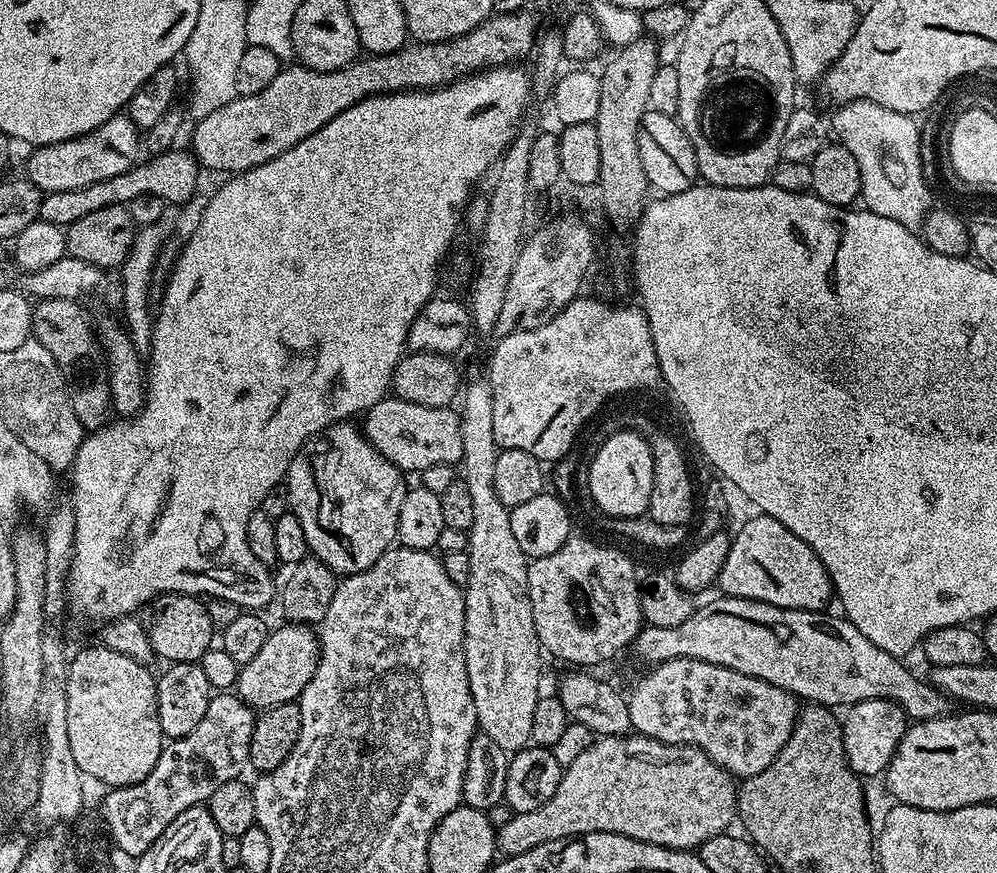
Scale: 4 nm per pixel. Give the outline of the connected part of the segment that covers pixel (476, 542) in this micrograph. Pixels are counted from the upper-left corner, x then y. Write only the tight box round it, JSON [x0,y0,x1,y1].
[459,378,542,754]

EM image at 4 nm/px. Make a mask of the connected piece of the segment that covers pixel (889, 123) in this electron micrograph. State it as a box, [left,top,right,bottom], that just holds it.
[830,100,933,230]

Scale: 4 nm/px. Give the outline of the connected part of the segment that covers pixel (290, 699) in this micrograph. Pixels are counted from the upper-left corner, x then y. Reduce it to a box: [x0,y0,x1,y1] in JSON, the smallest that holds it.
[234,623,320,710]

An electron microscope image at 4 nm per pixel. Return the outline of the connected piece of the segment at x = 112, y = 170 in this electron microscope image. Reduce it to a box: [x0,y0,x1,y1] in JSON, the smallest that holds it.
[26,114,141,194]

